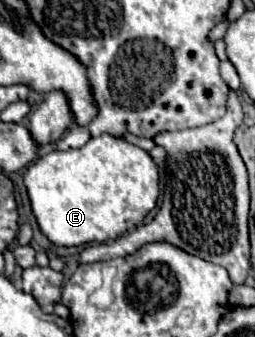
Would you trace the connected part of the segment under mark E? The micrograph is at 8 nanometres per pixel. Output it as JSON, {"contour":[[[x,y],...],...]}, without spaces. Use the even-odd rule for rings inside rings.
{"contour":[[[102,134],[78,150],[54,150],[40,156],[28,166],[24,184],[44,236],[56,246],[80,246],[108,242],[140,226],[156,206],[160,172],[146,150]]]}

